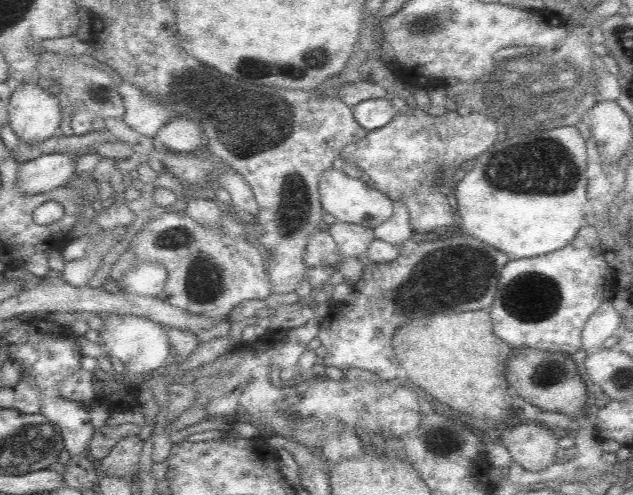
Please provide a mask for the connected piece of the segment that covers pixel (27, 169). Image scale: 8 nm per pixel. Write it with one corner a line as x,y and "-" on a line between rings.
52,153
19,163
17,185
25,195
42,195
67,185
75,176
76,164
67,154

